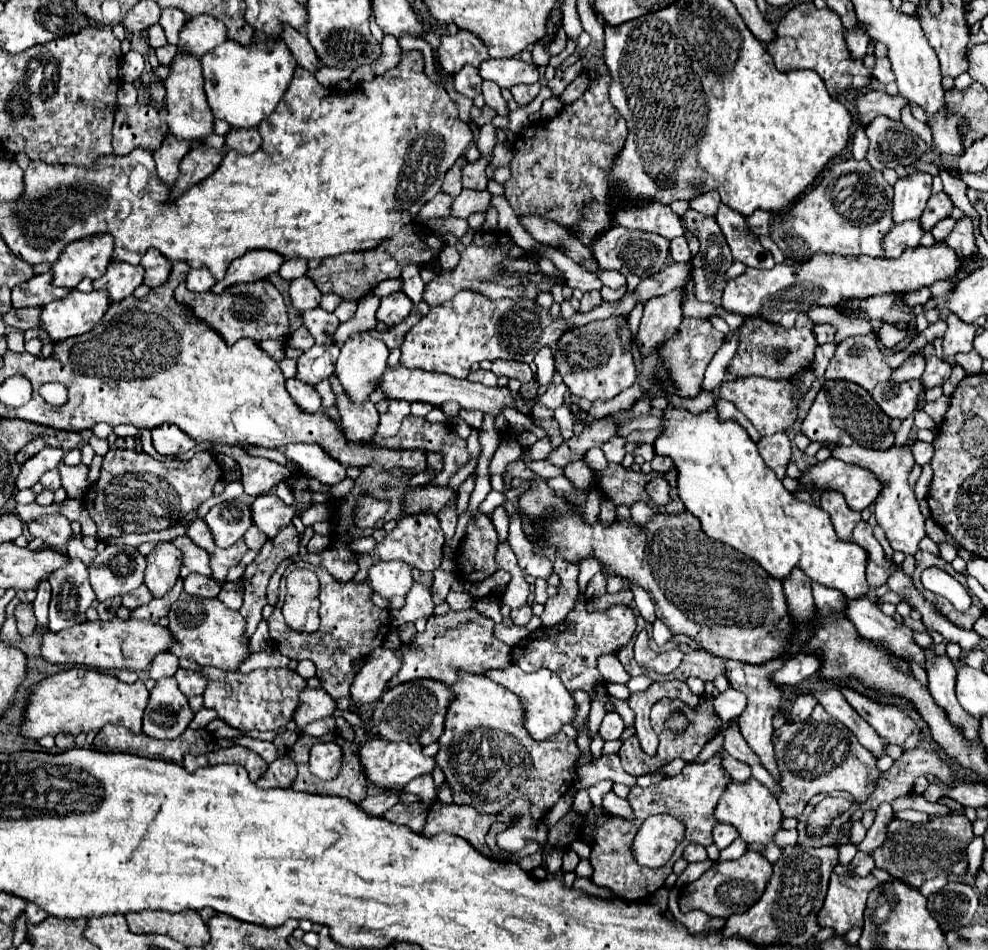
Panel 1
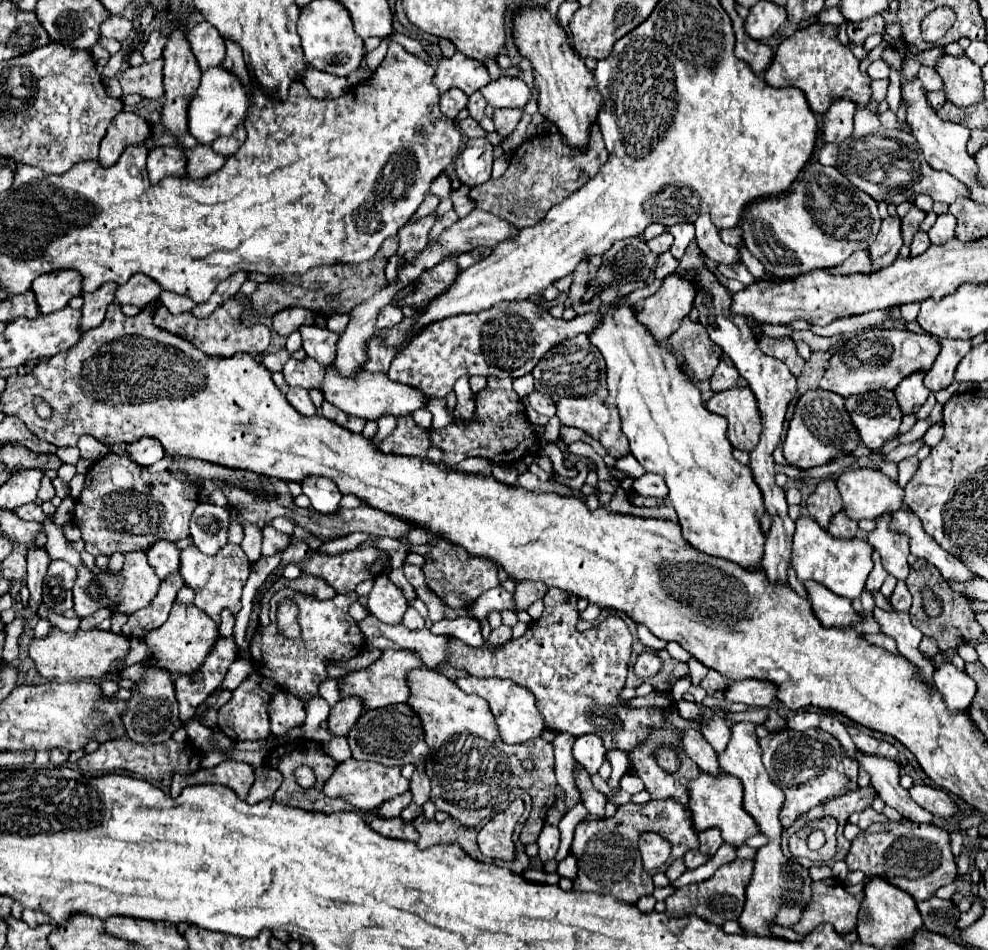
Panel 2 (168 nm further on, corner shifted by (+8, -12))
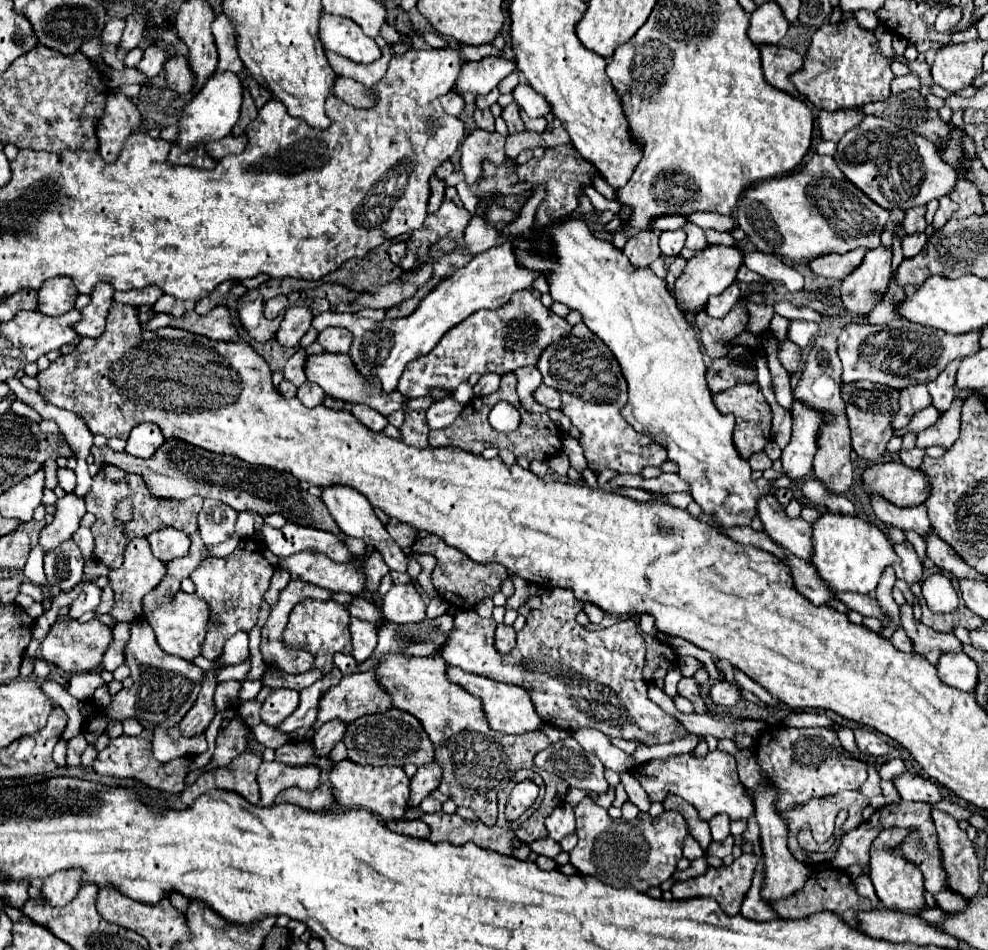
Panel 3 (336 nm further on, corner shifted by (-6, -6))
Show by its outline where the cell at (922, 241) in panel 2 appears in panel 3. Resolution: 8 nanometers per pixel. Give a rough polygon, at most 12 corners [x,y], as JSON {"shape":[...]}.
{"shape":[[923,233],[905,235],[903,255],[915,257],[927,243]]}

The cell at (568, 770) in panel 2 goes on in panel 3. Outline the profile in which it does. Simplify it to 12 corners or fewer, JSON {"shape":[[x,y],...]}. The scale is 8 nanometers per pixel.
{"shape":[[575,805],[581,875],[643,893],[673,875],[681,813]]}

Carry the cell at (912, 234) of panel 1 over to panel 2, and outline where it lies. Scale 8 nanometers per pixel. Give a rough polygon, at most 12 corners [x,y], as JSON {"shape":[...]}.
{"shape":[[855,251],[833,275],[869,273],[873,261],[869,251]]}

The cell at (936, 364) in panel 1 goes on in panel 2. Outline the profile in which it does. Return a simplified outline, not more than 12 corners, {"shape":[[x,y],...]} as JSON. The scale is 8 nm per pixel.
{"shape":[[925,373],[909,375],[895,395],[903,413],[913,413],[931,391],[923,385]]}

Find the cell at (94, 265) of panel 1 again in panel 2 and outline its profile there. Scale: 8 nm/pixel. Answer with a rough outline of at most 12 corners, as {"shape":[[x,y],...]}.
{"shape":[[51,271],[33,281],[41,313],[81,295],[81,275]]}

